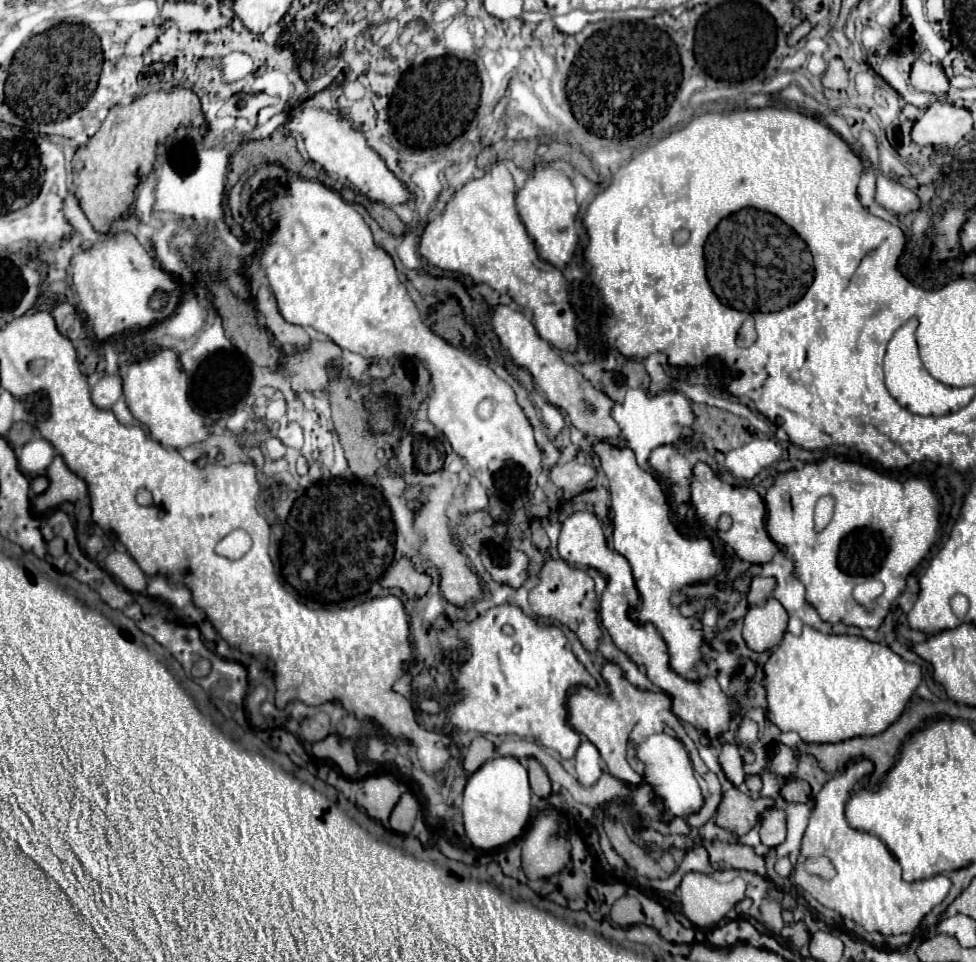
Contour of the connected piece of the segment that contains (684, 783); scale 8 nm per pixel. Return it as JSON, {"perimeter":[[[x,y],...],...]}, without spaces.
{"perimeter":[[[654,733],[634,745],[634,757],[644,765],[644,781],[652,787],[654,797],[664,803],[664,811],[660,813],[662,823],[670,823],[674,817],[690,817],[698,813],[704,805],[702,789],[696,779],[696,771],[692,759],[676,735]]]}

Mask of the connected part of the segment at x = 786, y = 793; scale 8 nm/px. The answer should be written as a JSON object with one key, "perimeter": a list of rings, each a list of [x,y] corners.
{"perimeter":[[[788,779],[780,793],[790,803],[810,803],[812,801],[810,785],[806,781],[802,781],[802,779]]]}

